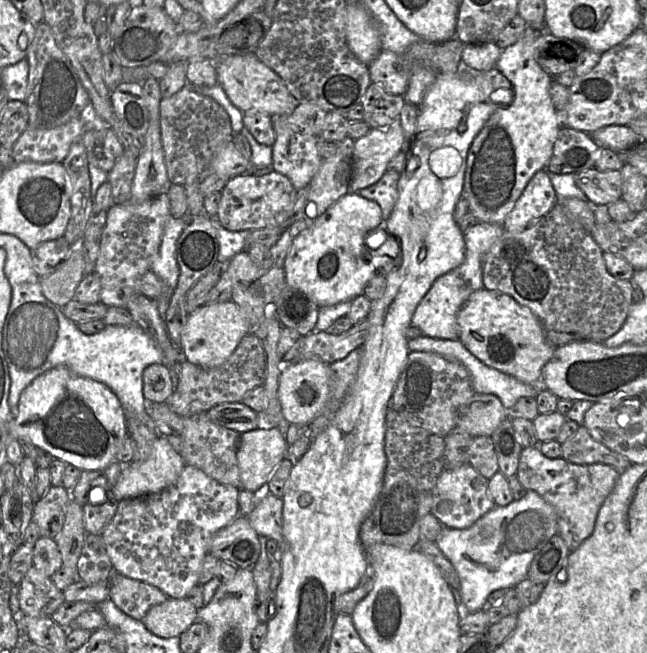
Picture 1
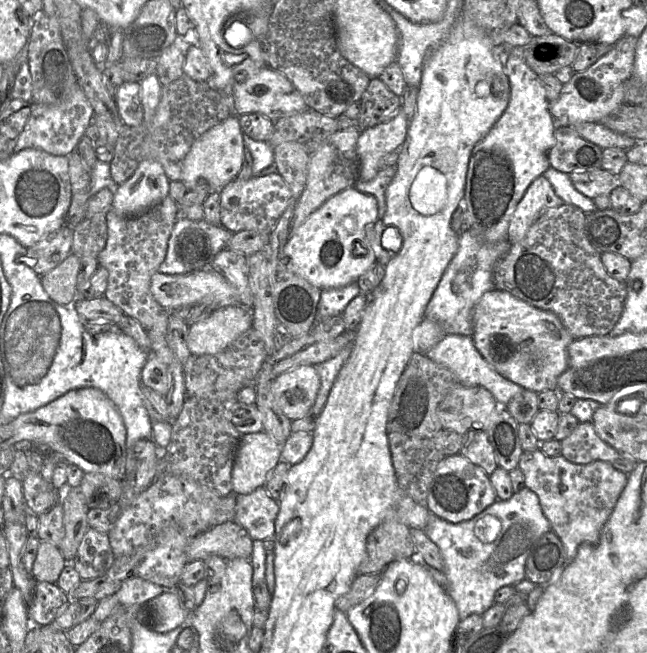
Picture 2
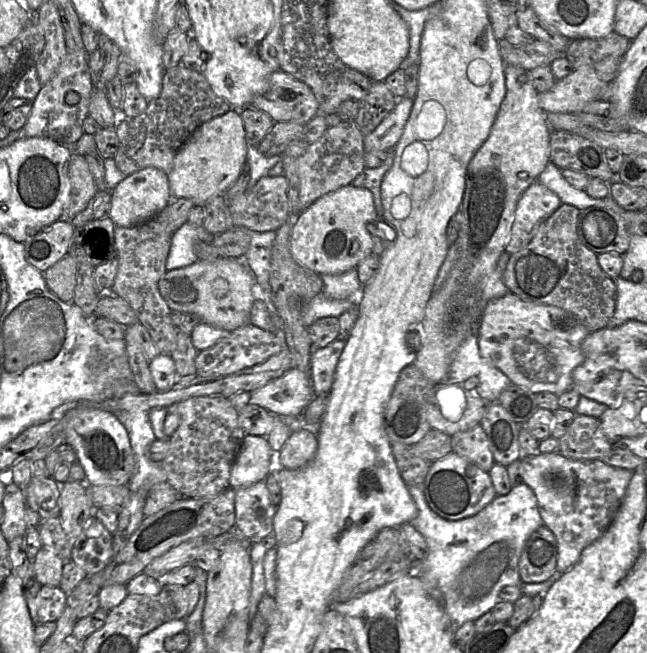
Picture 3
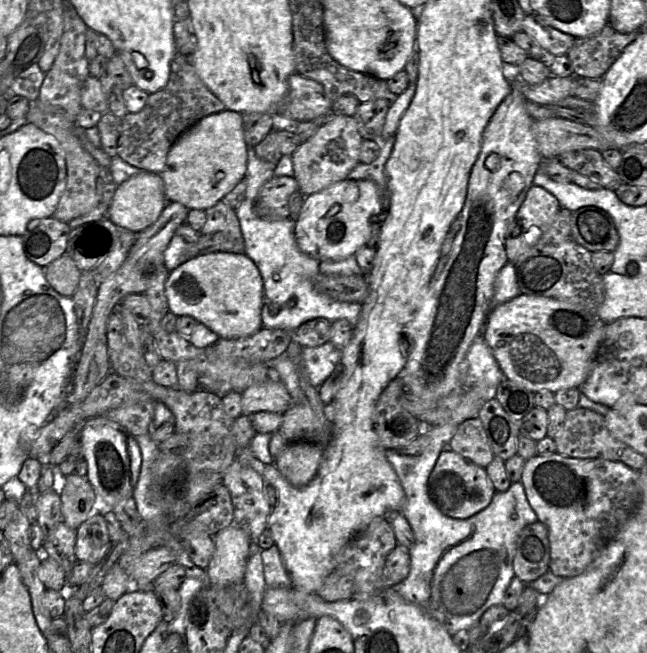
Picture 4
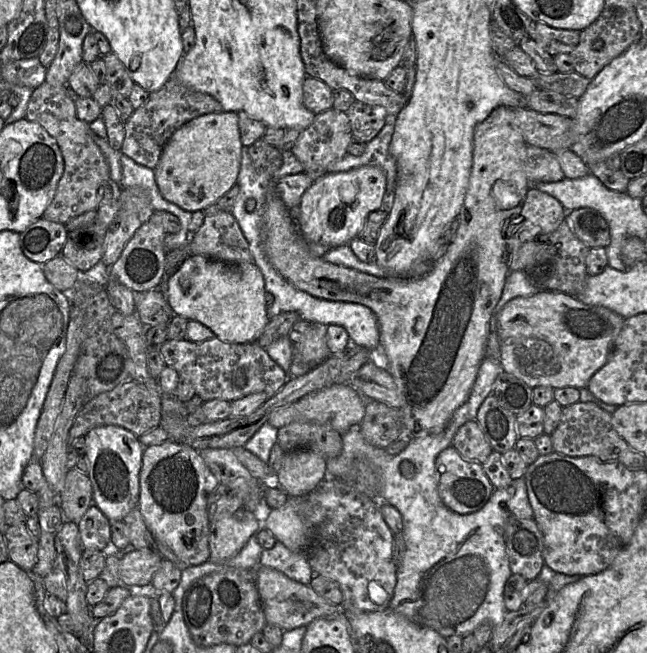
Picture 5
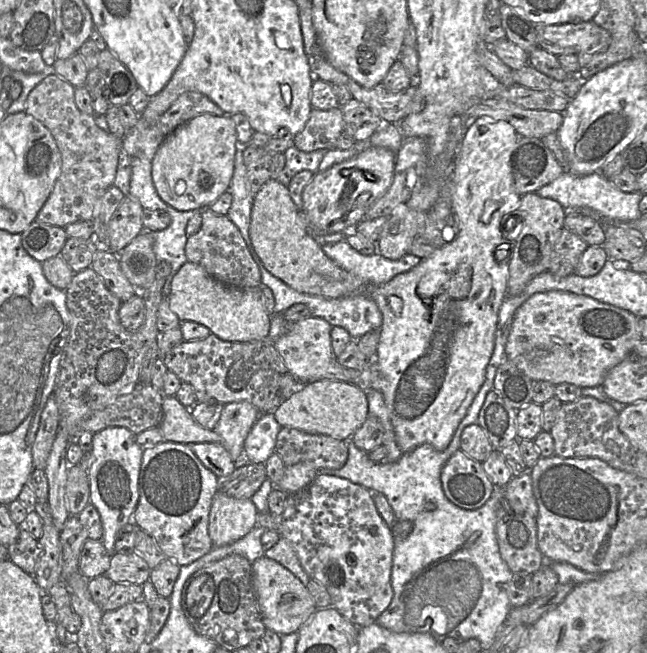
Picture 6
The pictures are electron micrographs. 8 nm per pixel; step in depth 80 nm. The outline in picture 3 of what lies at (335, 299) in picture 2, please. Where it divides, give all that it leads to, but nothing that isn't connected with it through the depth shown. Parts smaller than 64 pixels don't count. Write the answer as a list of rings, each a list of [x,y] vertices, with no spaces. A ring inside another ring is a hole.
[[[356,267],[338,274],[323,274],[321,279],[324,296],[331,299],[356,299],[364,286],[359,281]]]

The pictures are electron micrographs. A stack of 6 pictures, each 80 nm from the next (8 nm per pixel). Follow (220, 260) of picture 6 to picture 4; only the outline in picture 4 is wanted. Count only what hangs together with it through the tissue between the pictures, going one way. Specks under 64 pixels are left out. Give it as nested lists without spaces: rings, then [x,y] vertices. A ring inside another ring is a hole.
[[[220,200],[204,211],[206,222],[202,229],[199,230],[201,235],[223,233],[233,239],[231,252],[245,253],[244,240],[235,210]]]

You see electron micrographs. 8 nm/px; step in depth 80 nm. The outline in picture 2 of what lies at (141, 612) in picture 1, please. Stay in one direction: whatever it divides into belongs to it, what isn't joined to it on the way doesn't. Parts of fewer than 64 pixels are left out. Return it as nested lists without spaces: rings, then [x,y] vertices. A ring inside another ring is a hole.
[[[137,576],[125,580],[115,593],[120,605],[147,605],[165,592],[165,588]]]

